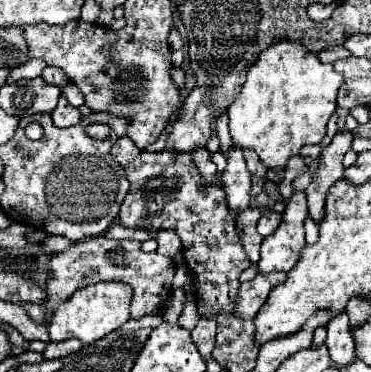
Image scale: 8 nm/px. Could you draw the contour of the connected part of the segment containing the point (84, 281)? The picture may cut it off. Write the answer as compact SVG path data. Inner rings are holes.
M105 236L79 240L71 248L63 252L55 252L49 258L49 272L47 272L47 282L45 282L47 300L43 302L43 308L47 310L45 324L51 322L57 306L69 300L75 290L85 288L89 284L103 282L103 280L125 282L133 288L133 312L131 312L133 320L145 314L161 312L165 308L167 298L171 296L173 274L175 274L175 266L169 258L143 252L137 240L109 240Z

